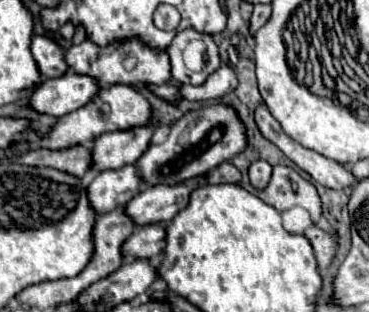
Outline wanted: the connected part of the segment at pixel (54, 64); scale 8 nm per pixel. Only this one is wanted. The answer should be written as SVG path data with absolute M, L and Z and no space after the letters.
M33 36L31 52L37 60L43 78L59 78L69 70L67 62L63 60L65 50L49 36Z

